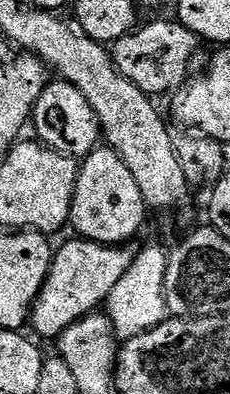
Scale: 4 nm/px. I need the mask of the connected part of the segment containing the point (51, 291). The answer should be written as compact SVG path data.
M75 240L68 241L61 249L59 246L55 250L48 277L36 297L36 302L32 304L30 329L33 329L31 332L37 338L58 339L74 322L97 312L105 304L110 291L114 290L118 281L130 270L138 252L137 246L132 243L119 246Z

